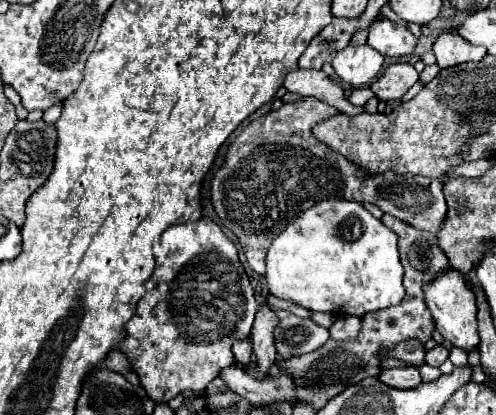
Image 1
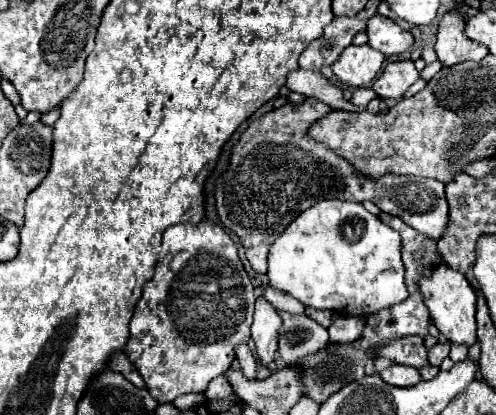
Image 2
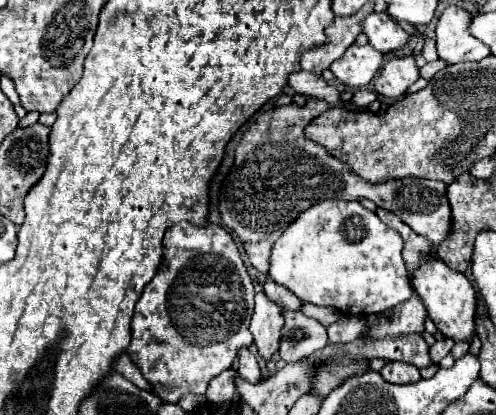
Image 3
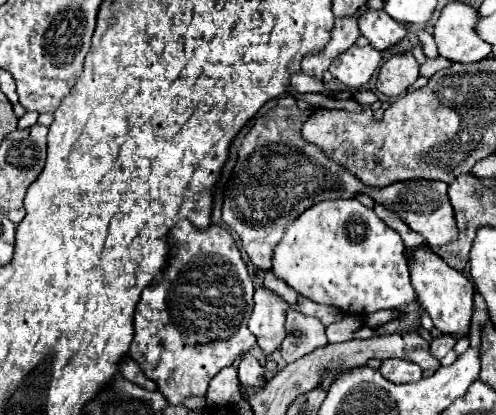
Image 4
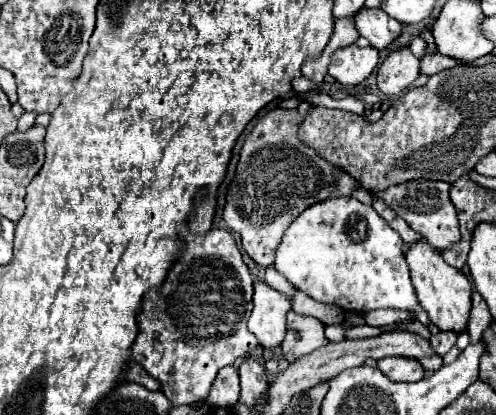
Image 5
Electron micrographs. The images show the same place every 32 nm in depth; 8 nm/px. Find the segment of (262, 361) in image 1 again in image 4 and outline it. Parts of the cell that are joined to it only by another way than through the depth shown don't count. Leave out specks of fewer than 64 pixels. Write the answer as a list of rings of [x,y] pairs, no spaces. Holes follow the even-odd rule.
[[[260,286],[254,294],[254,312],[250,316],[248,328],[256,336],[258,346],[264,354],[272,354],[276,348],[280,348],[286,330],[286,312],[288,302],[284,302],[276,292]]]

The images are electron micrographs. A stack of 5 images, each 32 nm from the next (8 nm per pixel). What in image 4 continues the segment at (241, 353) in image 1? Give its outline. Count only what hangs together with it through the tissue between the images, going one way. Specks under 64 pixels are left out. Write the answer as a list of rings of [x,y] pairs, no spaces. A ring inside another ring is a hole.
[[[244,354],[242,356],[242,362],[238,366],[238,378],[240,378],[240,384],[244,388],[254,388],[254,390],[260,390],[264,388],[266,380],[264,380],[264,368],[258,364],[258,360],[252,356],[252,354]]]

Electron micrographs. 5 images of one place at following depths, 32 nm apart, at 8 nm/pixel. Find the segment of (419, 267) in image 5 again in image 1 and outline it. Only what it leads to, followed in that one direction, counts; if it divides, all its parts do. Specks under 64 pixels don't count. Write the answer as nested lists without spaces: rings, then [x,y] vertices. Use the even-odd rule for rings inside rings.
[[[456,270],[440,272],[440,276],[434,278],[432,282],[426,282],[422,290],[424,290],[426,306],[434,318],[438,332],[452,346],[460,346],[460,348],[468,348],[468,350],[478,346],[480,338],[478,338],[478,330],[476,330],[476,296],[470,290],[470,286],[466,284],[464,274],[460,274]]]

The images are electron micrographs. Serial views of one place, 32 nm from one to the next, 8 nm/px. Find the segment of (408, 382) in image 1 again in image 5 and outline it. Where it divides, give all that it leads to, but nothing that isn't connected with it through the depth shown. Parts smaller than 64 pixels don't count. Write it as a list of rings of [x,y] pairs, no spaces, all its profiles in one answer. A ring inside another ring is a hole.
[[[386,356],[376,362],[378,368],[394,382],[418,382],[424,378],[424,368],[418,360],[402,356]]]

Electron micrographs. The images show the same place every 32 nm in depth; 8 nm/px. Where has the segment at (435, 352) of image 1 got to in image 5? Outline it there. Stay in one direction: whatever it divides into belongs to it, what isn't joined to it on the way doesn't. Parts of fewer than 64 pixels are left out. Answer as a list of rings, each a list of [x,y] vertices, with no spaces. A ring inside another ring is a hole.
[[[440,330],[438,334],[434,334],[430,338],[430,342],[432,342],[432,348],[436,350],[436,354],[444,356],[456,344],[456,336],[458,336],[456,332],[446,332],[446,330]]]

